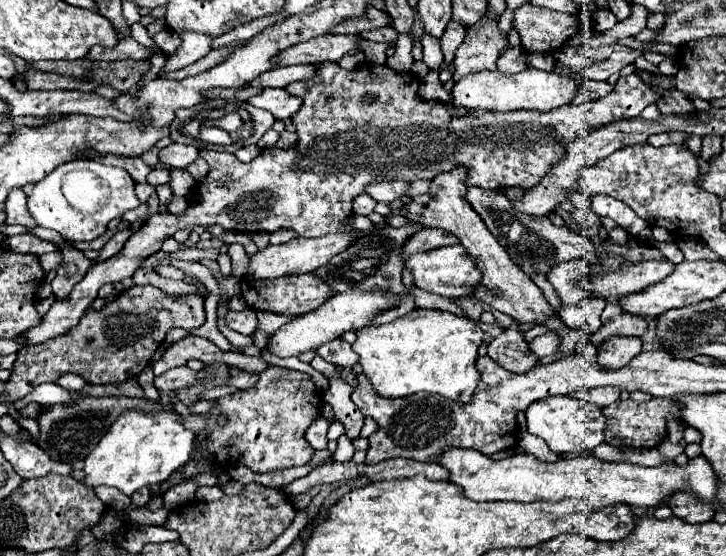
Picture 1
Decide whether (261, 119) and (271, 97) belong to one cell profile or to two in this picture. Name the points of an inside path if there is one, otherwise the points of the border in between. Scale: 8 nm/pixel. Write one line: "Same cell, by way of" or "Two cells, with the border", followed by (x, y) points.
Two cells, with the border (248, 103), (252, 104), (252, 106), (255, 106), (256, 108), (271, 112), (274, 115), (274, 118), (277, 119)

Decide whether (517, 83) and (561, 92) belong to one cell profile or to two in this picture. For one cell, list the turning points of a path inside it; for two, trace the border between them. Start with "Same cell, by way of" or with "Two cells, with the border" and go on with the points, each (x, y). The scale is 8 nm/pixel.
Same cell, by way of (539, 87)

